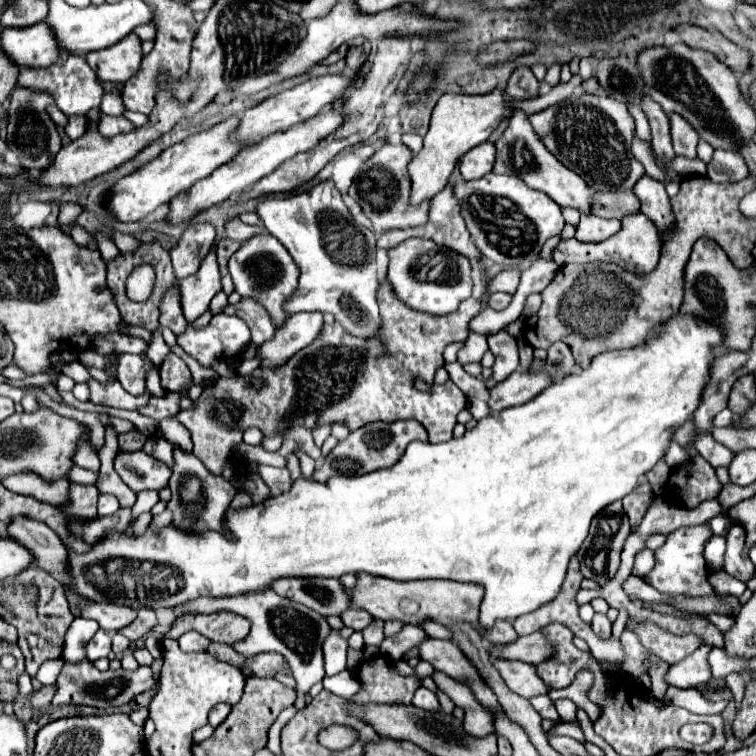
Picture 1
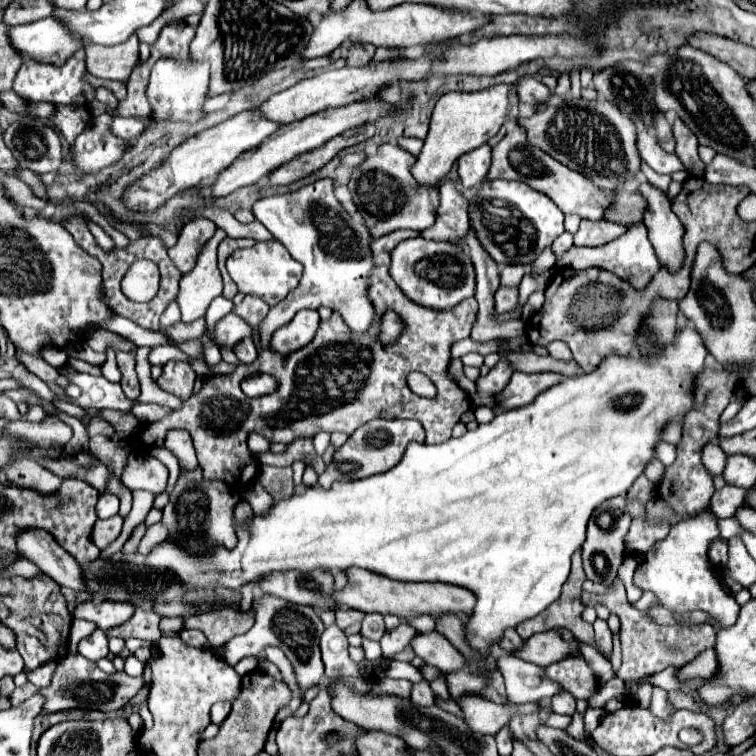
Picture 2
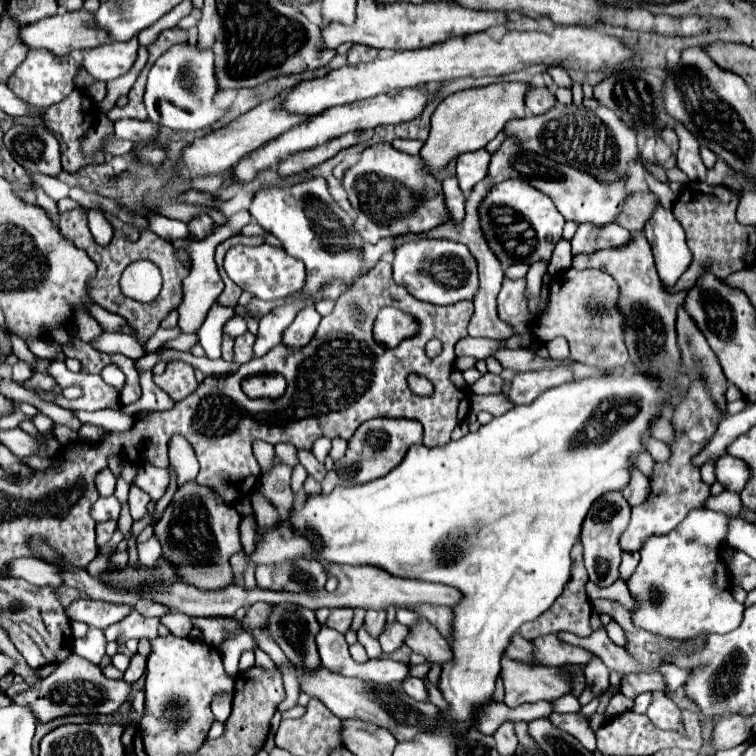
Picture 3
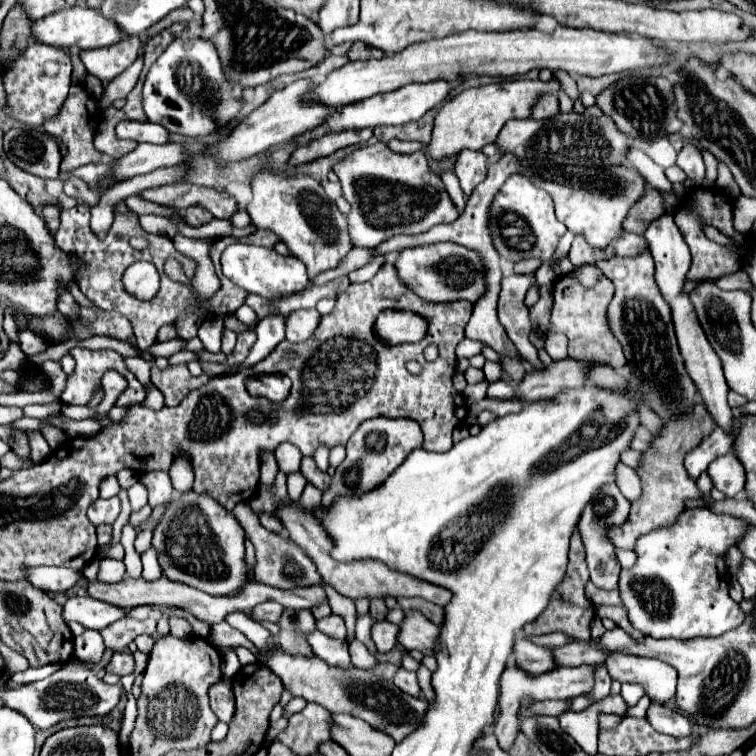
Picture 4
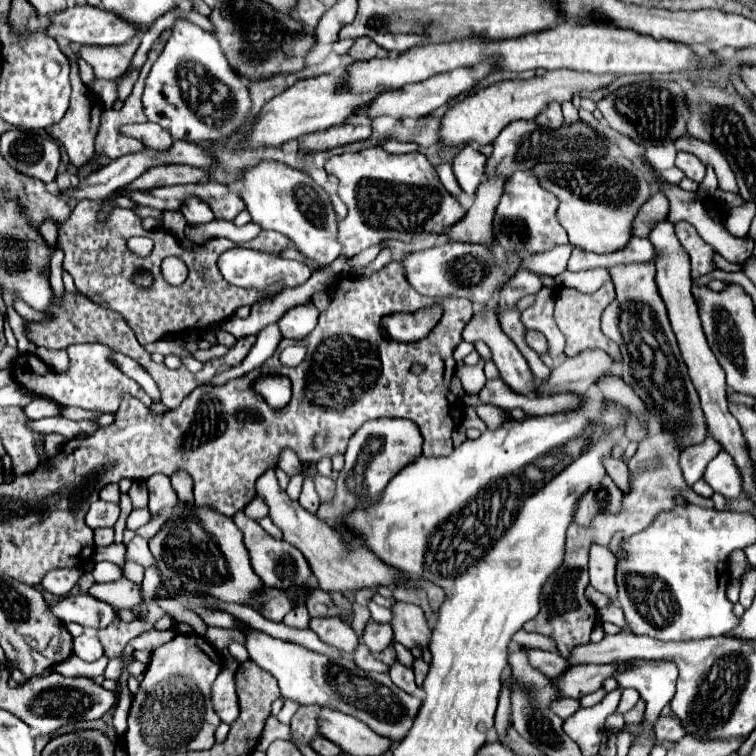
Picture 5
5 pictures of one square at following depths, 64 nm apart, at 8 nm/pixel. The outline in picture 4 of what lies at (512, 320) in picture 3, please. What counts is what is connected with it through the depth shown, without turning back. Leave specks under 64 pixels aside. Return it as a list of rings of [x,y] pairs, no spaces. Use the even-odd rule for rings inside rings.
[[[516,274],[502,279],[498,297],[498,320],[504,326],[508,338],[520,350],[520,354],[532,366],[540,366],[538,352],[528,340],[532,322],[528,320],[528,308],[524,306],[524,296],[532,286],[532,282],[534,282],[532,276],[516,276]]]

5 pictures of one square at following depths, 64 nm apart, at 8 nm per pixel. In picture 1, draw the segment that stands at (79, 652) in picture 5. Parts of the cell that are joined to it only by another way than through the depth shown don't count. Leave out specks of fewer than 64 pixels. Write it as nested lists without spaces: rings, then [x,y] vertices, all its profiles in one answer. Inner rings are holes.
[[[98,630],[94,634],[94,638],[86,644],[86,654],[88,654],[88,660],[98,660],[98,658],[104,658],[112,652],[112,638],[108,632],[104,630]]]

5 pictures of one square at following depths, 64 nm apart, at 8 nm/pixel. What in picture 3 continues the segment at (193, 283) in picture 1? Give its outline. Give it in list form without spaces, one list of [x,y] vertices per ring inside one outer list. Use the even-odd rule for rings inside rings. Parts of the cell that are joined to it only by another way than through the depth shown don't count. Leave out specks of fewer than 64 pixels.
[[[242,210],[242,212],[234,214],[234,216],[230,216],[230,218],[228,218],[228,224],[214,228],[212,236],[208,236],[208,238],[204,238],[204,240],[176,240],[176,242],[172,242],[174,248],[188,248],[188,252],[192,254],[192,268],[190,268],[190,274],[182,280],[184,298],[182,298],[180,306],[178,306],[178,312],[180,312],[178,326],[180,326],[182,332],[186,332],[186,334],[196,332],[196,330],[202,326],[202,322],[204,322],[204,318],[206,318],[206,312],[210,310],[210,306],[216,302],[216,298],[218,298],[220,292],[224,290],[224,282],[222,282],[222,278],[220,278],[220,274],[218,274],[217,264],[214,259],[214,252],[218,244],[220,244],[222,240],[236,235],[236,230],[240,232],[250,220],[252,220],[250,212],[248,212],[248,210]]]

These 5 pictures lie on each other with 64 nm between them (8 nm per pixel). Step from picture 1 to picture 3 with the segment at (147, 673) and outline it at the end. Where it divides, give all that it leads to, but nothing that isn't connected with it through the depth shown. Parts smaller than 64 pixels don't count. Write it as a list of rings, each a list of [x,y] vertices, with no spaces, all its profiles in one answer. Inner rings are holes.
[[[72,652],[72,656],[60,662],[58,668],[46,680],[30,686],[26,692],[20,692],[14,698],[14,702],[32,706],[38,722],[50,722],[66,714],[112,714],[128,700],[132,688],[134,688],[132,682],[126,682],[124,678],[118,680],[106,678],[96,664]]]

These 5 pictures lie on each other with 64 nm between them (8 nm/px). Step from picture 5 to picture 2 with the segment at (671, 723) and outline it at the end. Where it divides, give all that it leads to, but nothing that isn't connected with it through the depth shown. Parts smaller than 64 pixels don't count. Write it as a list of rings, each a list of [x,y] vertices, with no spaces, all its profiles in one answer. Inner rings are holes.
[[[654,688],[654,692],[652,692],[652,702],[650,702],[650,710],[652,712],[656,712],[658,714],[658,718],[666,718],[670,712],[674,712],[674,706],[670,706],[668,704],[668,700],[666,700],[666,690],[664,688]]]

